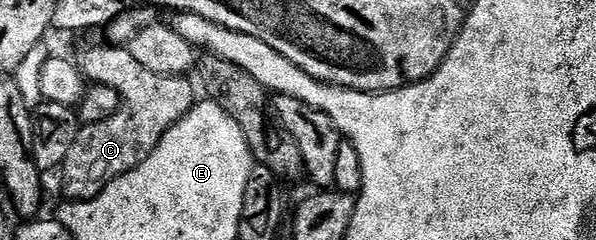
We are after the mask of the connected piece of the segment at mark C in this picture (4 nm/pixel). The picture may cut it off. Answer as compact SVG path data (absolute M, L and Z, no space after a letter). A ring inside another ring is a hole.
M122 45L90 47L76 56L76 64L91 84L111 87L118 91L120 106L108 121L79 126L76 141L60 168L62 191L67 200L87 203L94 199L116 177L136 169L160 145L160 137L172 129L191 109L196 96L189 78L181 75L161 75L144 69L136 57Z

